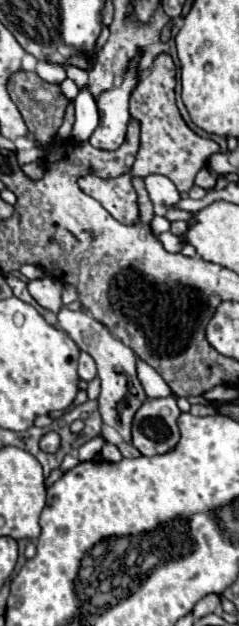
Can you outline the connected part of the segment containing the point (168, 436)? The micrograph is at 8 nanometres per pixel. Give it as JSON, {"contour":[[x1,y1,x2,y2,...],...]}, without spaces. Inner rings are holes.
{"contour":[[175,398,147,400,133,418,133,446,143,456,171,452,181,438,177,428,179,414]]}

